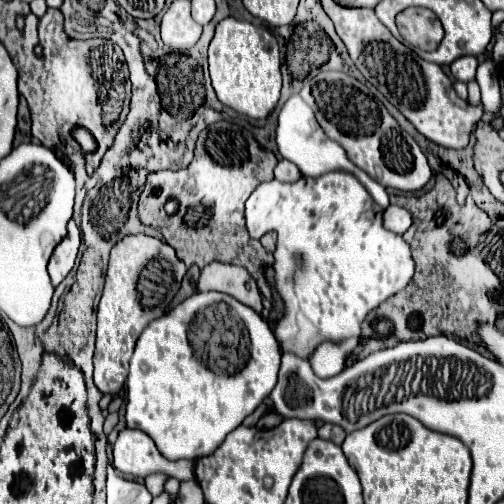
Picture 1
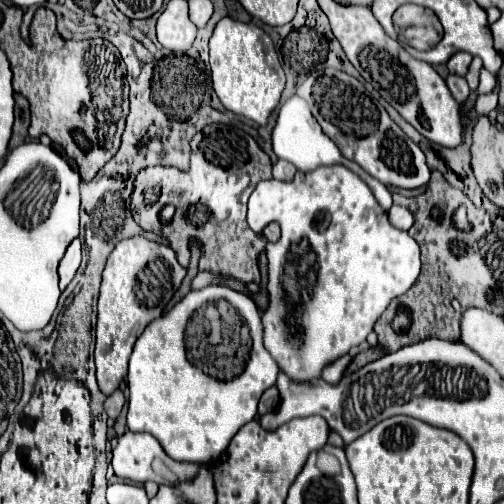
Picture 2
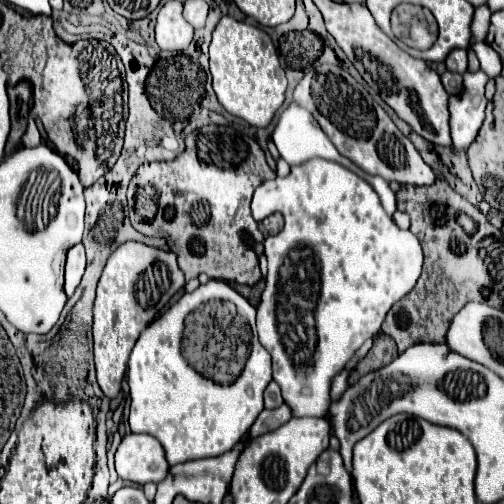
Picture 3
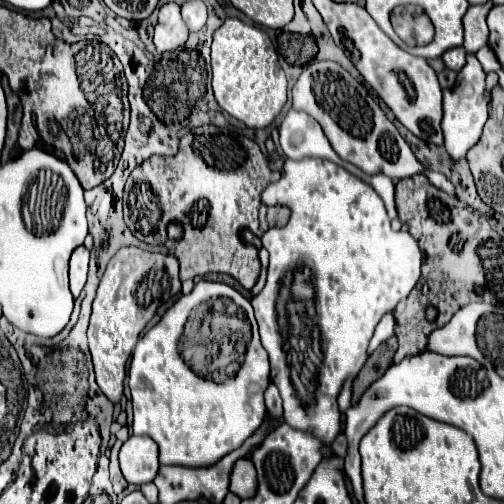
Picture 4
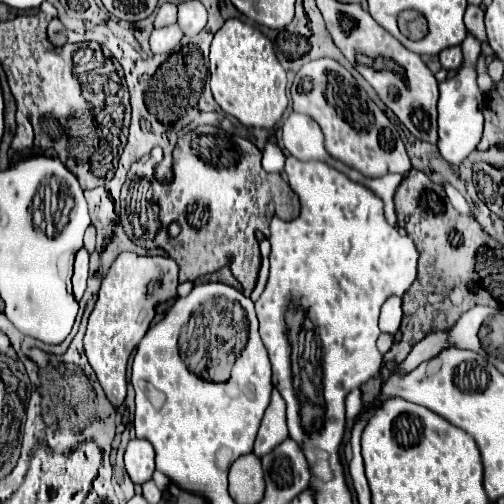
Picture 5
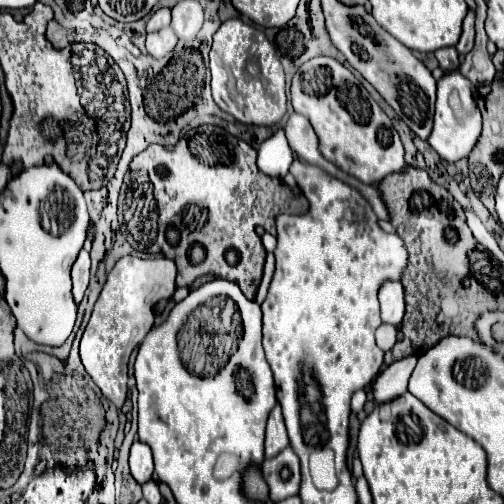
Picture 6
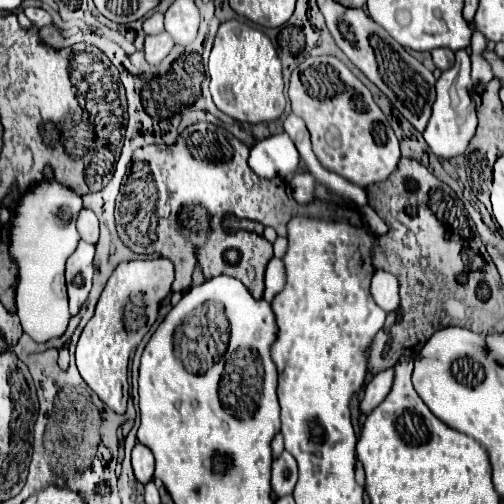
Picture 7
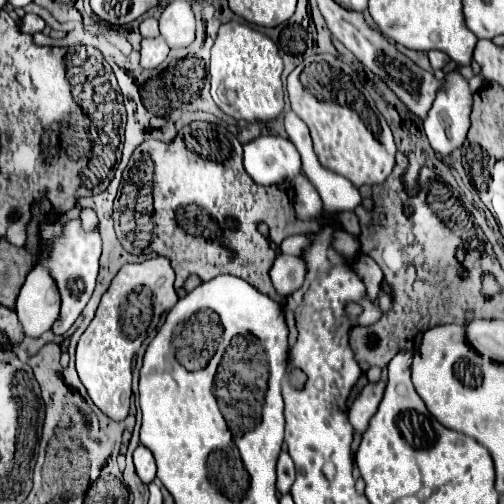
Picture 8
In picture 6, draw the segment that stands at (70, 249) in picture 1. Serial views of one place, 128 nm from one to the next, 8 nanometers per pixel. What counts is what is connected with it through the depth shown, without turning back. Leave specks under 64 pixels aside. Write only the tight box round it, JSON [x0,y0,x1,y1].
[72,250,90,304]

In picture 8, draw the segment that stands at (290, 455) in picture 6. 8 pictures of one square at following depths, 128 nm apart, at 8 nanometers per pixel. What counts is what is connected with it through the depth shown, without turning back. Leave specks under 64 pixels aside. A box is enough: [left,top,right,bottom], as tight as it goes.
[276,450,294,494]

